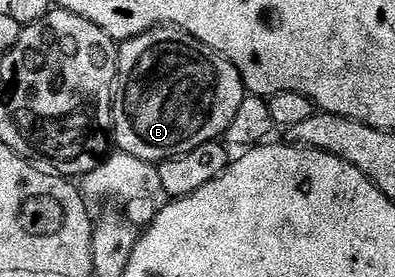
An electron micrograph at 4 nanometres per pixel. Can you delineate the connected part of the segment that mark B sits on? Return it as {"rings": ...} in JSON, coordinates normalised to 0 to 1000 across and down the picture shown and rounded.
{"rings":[[[433,94],[382,101],[380,112],[362,116],[354,130],[311,148],[301,162],[294,206],[294,267],[299,300],[289,321],[289,372],[284,379],[284,487],[291,531],[306,549],[339,556],[339,570],[359,570],[390,596],[403,596],[408,578],[428,578],[443,563],[481,556],[481,542],[491,542],[534,505],[557,505],[582,455],[582,440],[592,440],[592,412],[603,412],[603,383],[613,383],[623,343],[623,321],[603,253],[570,202],[557,202],[511,152],[494,144],[478,116],[461,116],[456,105]]]}

